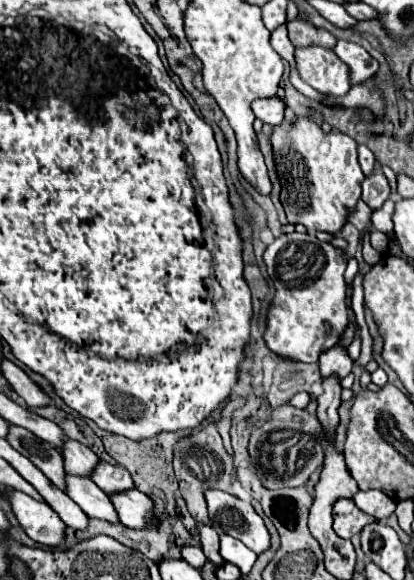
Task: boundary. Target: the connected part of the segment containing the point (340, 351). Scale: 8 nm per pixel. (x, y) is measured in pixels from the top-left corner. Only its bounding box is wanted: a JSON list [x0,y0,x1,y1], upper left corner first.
[318,333,354,379]

